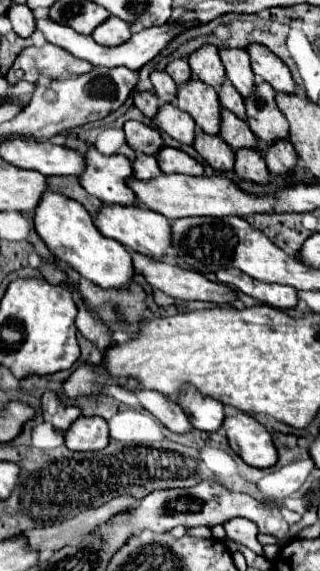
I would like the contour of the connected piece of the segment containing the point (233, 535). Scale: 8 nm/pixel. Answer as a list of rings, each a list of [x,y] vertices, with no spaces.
[[[239,517],[235,521],[227,521],[227,525],[223,525],[223,527],[231,541],[237,541],[237,543],[249,547],[251,551],[255,551],[257,555],[263,555],[263,545],[257,541],[257,525],[253,521],[243,521]]]

